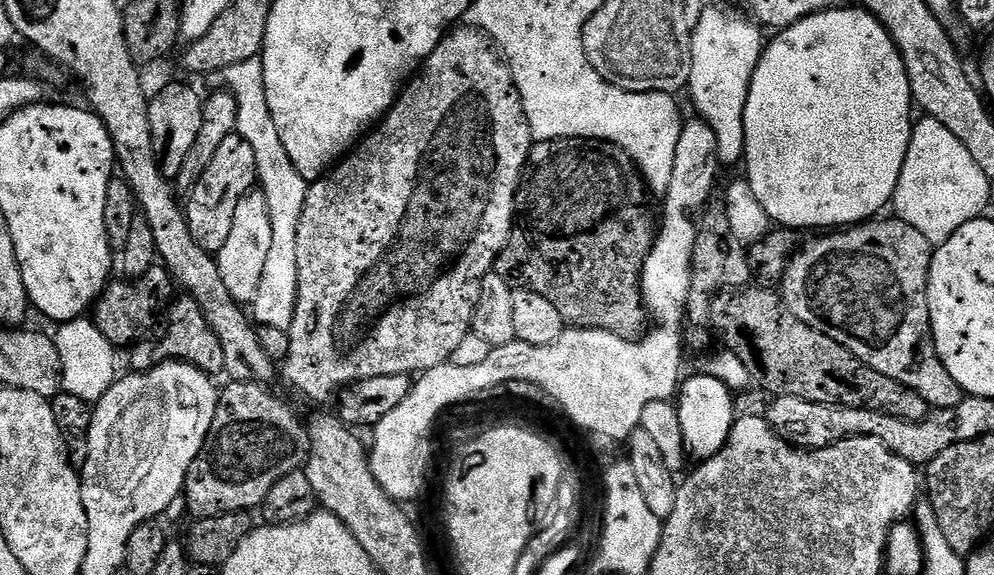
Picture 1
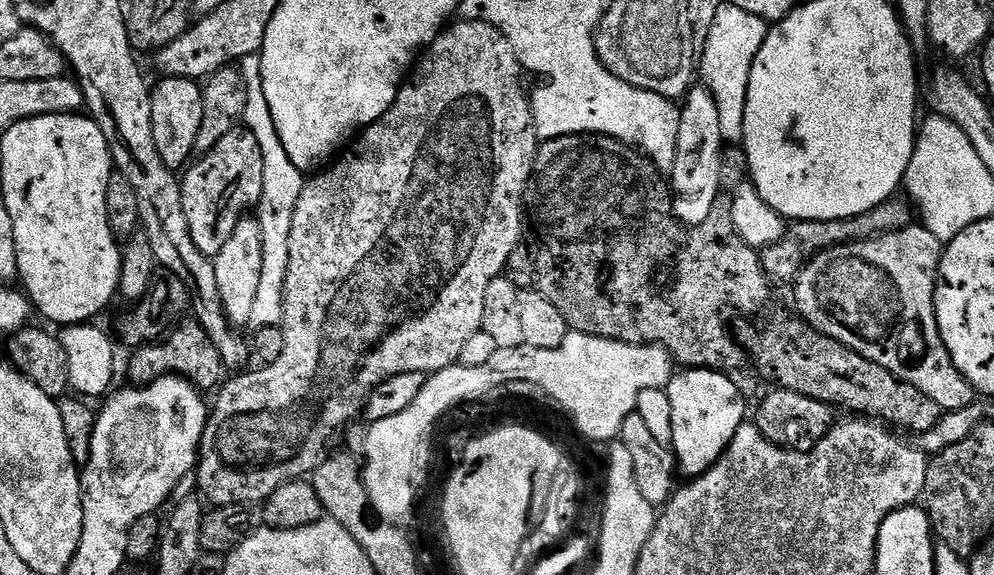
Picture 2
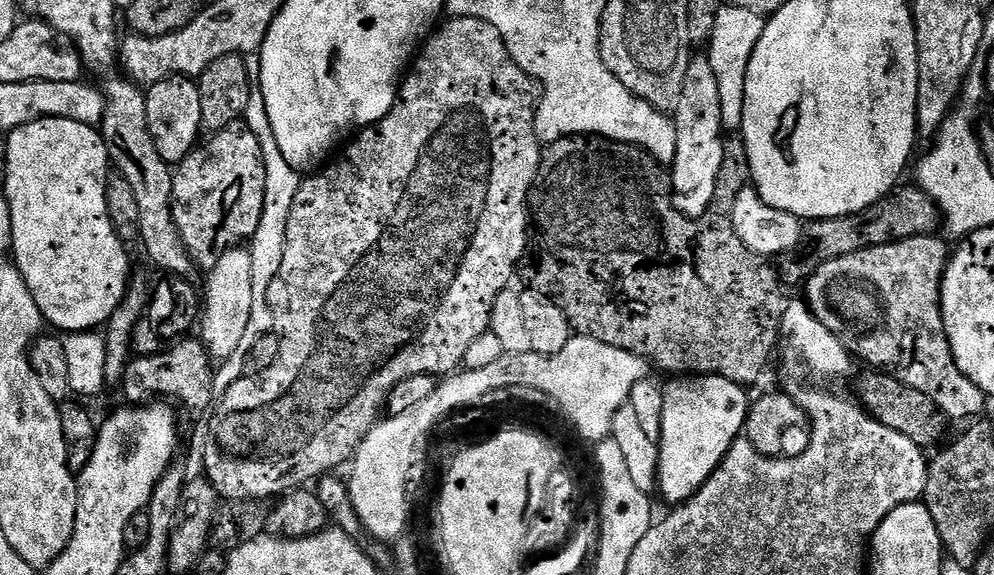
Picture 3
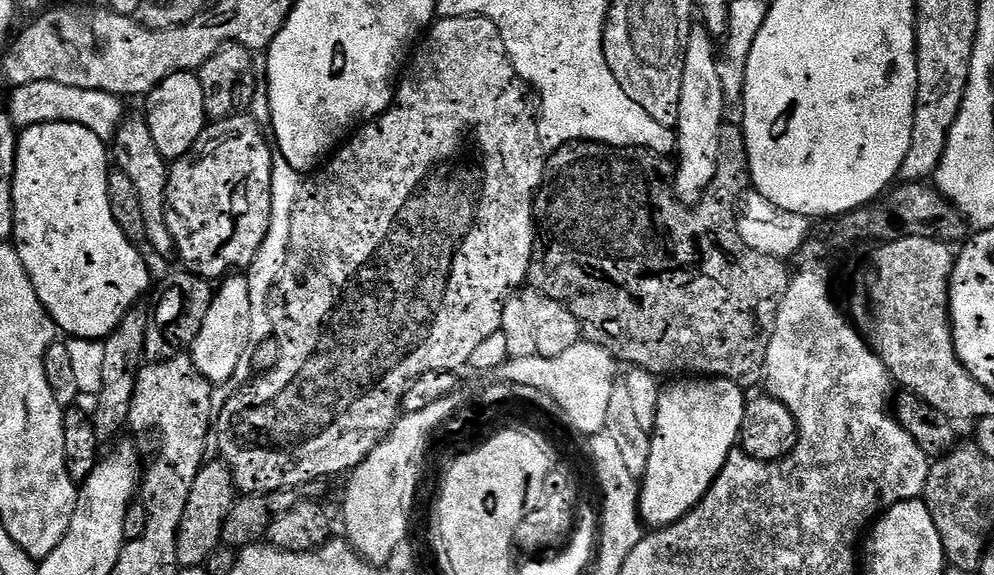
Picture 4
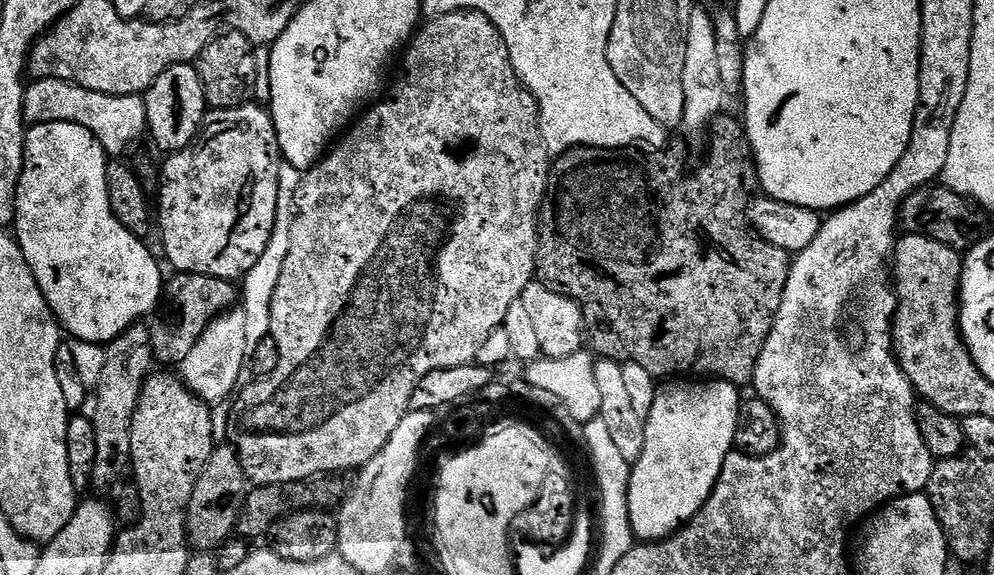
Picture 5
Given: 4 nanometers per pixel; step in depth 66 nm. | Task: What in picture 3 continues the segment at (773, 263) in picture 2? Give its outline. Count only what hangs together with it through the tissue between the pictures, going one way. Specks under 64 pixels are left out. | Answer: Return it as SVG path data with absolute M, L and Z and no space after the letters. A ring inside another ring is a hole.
M901 187L899 190L889 192L887 196L883 196L881 200L854 216L807 221L806 239L797 244L791 252L784 252L778 258L781 285L788 290L798 287L799 284L801 287L812 277L812 272L818 270L818 266L834 258L854 254L858 250L886 246L915 236L937 235L942 228L940 207L920 187L911 187Z

